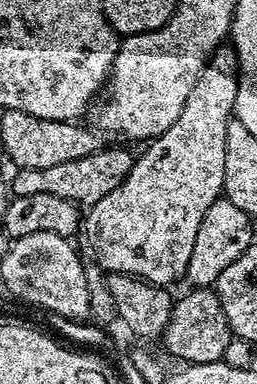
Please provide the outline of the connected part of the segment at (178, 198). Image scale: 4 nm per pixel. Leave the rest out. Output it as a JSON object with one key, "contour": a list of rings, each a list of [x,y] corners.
{"contour":[[[221,46],[208,59],[178,122],[170,126],[161,136],[147,145],[141,156],[132,161],[130,174],[118,190],[110,190],[106,198],[87,209],[82,228],[92,239],[92,248],[96,251],[95,259],[105,273],[125,272],[127,276],[137,276],[149,284],[172,286],[175,280],[183,281],[193,253],[194,242],[198,235],[198,226],[202,223],[212,203],[222,196],[224,191],[224,167],[226,166],[226,130],[228,123],[234,119],[236,99],[240,89],[238,59],[236,49],[232,46]]]}

